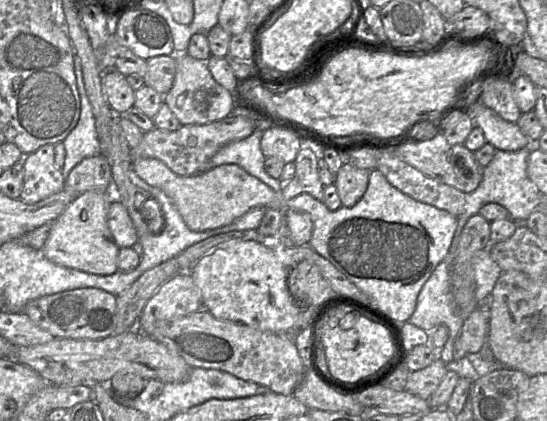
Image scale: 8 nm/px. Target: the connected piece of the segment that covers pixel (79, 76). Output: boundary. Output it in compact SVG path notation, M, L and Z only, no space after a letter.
M77 55L74 56L74 72L80 96L81 111L77 125L62 141L66 150L65 163L62 169L65 178L83 159L103 153L93 109L84 85L81 61Z

